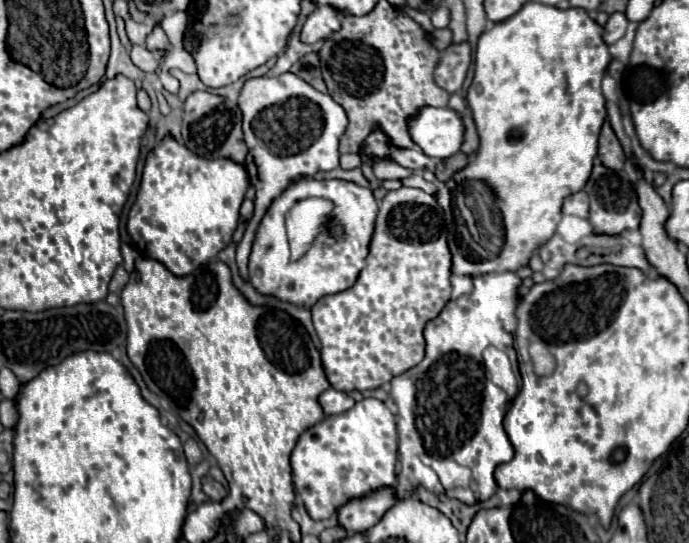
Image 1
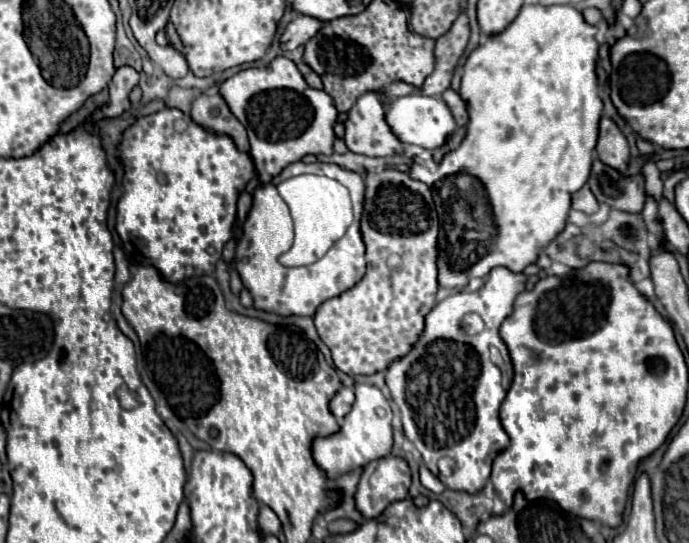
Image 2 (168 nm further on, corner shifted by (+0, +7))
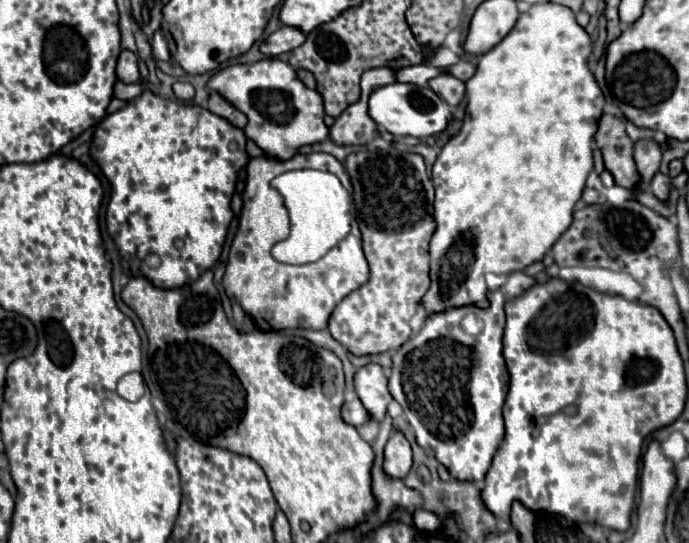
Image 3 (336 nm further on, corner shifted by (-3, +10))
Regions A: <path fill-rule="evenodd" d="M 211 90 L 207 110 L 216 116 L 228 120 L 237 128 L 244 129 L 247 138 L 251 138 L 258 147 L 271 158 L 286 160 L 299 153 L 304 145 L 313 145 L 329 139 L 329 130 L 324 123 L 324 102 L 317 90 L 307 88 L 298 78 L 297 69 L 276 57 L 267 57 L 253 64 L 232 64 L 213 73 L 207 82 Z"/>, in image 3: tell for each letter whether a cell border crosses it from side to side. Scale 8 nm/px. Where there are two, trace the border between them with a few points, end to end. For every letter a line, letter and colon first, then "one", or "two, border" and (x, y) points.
A: two, border (211, 91), (214, 90), (219, 93), (243, 113), (246, 117), (246, 125), (242, 128)

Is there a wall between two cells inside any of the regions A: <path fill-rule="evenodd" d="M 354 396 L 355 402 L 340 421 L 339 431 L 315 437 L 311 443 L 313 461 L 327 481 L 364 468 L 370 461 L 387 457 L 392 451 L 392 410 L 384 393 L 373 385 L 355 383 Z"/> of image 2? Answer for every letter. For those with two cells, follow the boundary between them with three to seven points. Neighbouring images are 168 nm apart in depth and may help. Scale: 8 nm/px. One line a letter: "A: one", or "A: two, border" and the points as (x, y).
A: one

